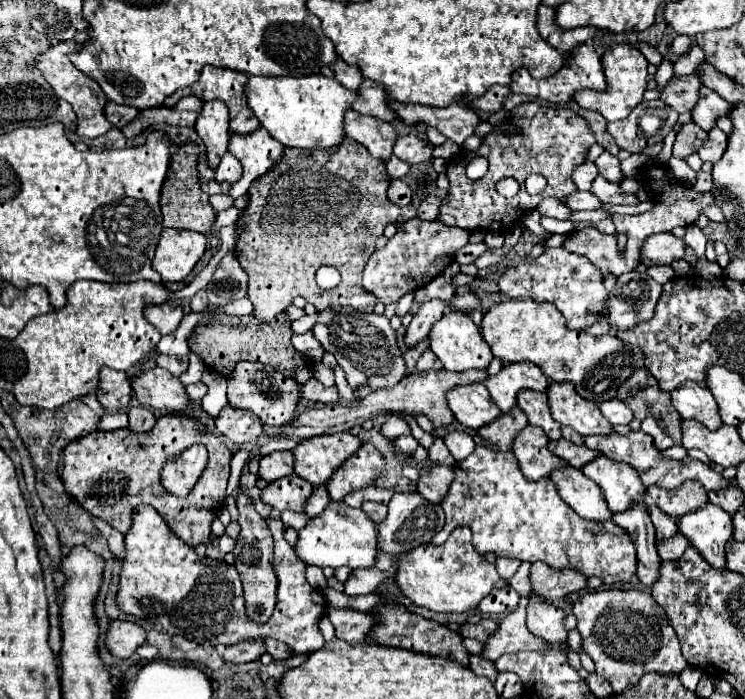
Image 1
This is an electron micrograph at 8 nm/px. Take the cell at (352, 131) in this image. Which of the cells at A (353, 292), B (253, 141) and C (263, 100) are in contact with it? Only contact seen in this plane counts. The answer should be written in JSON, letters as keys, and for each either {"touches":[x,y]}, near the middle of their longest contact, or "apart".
{"A":{"touches":[365,148]},"B":"apart","C":{"touches":[343,122]}}

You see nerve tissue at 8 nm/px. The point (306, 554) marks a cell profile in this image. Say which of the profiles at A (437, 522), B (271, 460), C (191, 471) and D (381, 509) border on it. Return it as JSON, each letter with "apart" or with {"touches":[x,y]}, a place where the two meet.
{"A":{"touches":[376,538]},"B":"apart","C":"apart","D":{"touches":[367,516]}}

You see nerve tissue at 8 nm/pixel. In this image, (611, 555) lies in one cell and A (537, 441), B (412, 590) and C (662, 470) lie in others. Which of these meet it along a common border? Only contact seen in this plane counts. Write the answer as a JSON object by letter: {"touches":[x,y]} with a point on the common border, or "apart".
{"A":{"touches":[522,472]},"B":{"touches":[471,538]},"C":"apart"}

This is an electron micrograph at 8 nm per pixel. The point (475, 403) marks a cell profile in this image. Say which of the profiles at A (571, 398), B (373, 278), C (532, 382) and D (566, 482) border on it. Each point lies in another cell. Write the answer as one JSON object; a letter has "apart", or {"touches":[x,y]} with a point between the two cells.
{"A":"apart","B":"apart","C":{"touches":[491,397]},"D":"apart"}

